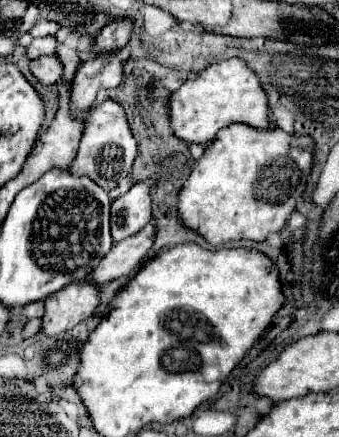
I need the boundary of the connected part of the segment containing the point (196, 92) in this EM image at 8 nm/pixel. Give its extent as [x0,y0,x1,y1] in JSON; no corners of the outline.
[169,57,269,143]

